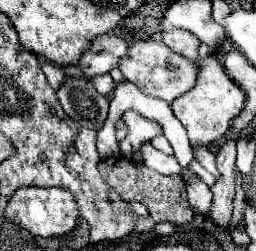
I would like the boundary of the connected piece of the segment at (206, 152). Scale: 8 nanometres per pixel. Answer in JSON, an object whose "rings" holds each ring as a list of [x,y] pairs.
{"rings":[[[192,145],[192,151],[196,153],[196,161],[218,179],[220,173],[216,168],[216,163],[214,163],[214,153],[208,147],[194,147],[194,145]]]}

